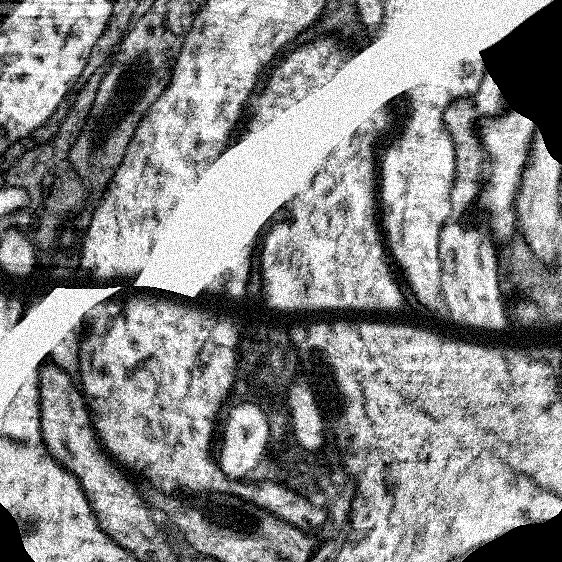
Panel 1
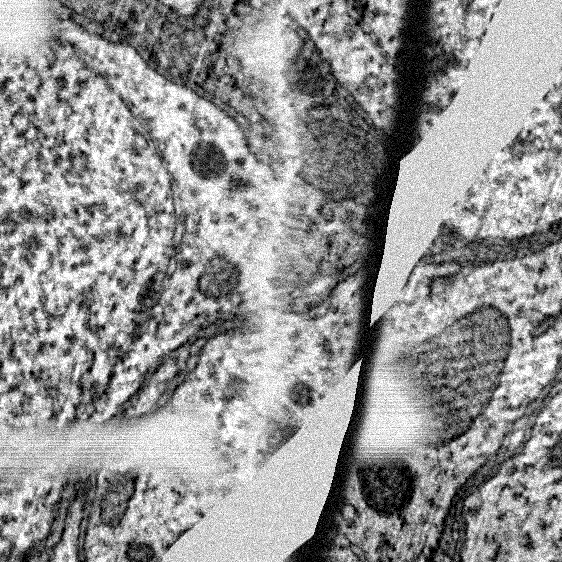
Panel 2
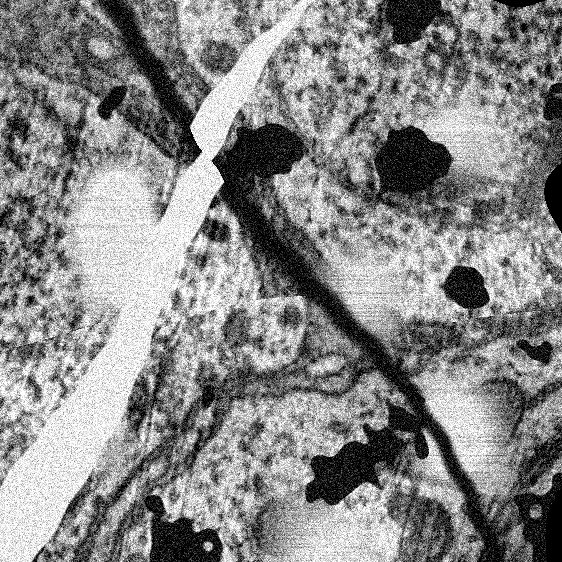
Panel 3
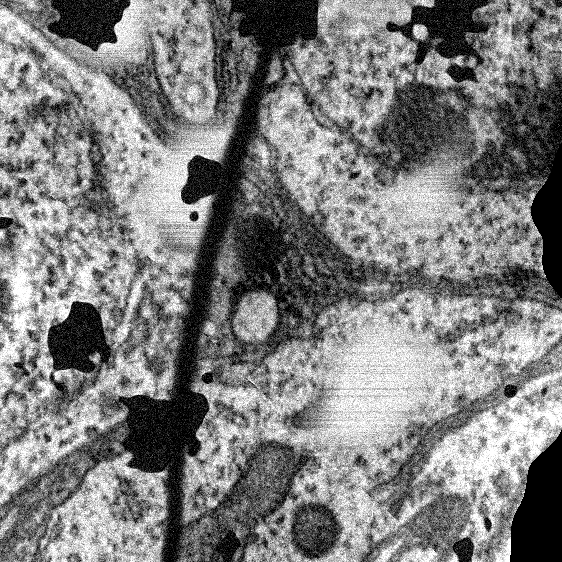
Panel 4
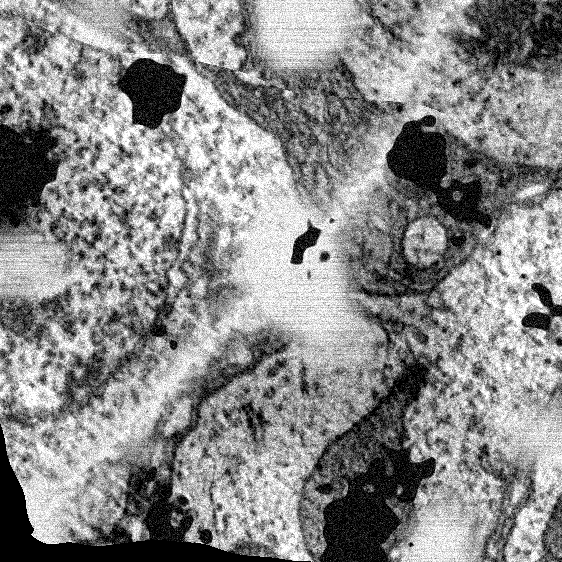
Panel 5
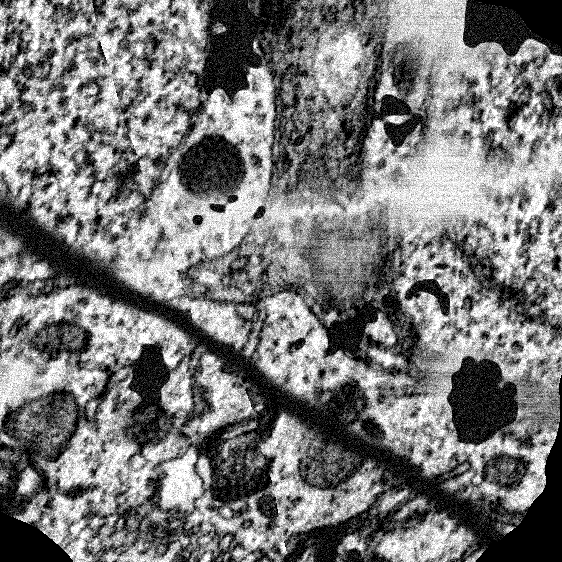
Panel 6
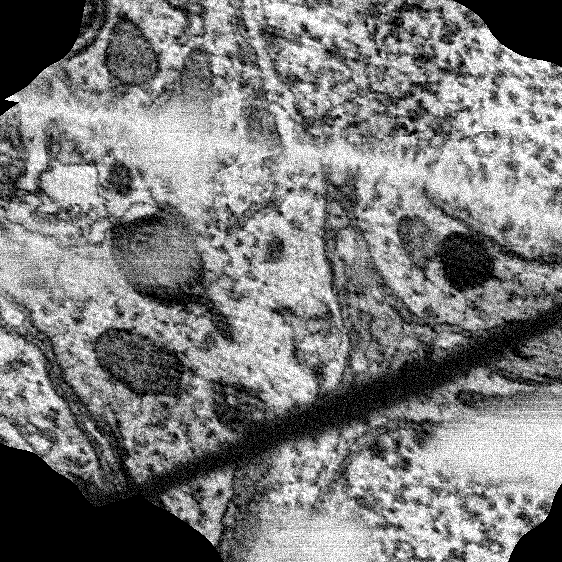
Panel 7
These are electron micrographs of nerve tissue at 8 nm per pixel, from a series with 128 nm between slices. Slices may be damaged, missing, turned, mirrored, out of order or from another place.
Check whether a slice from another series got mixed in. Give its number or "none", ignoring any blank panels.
1

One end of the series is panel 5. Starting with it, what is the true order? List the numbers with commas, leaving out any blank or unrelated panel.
5, 4, 3, 2, 6, 7

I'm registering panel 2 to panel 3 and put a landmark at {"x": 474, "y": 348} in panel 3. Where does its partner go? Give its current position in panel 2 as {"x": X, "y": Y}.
{"x": 455, "y": 269}

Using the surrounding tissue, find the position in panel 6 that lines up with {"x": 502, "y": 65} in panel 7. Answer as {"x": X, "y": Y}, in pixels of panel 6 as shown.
{"x": 34, "y": 89}

